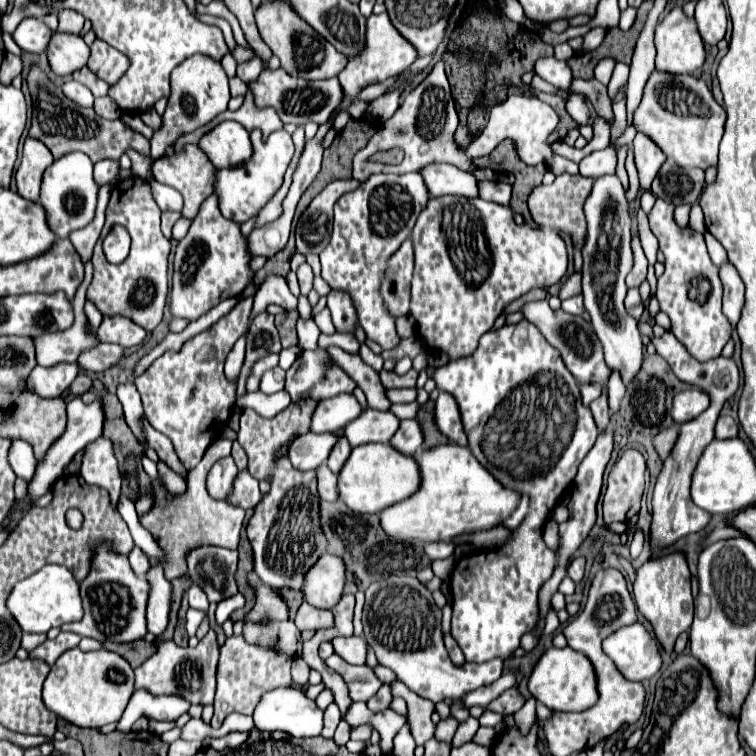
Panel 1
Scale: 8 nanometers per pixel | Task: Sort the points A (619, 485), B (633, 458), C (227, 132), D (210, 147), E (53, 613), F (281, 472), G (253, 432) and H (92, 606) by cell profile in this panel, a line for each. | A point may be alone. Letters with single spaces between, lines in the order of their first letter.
A B
C D
E
F G
H

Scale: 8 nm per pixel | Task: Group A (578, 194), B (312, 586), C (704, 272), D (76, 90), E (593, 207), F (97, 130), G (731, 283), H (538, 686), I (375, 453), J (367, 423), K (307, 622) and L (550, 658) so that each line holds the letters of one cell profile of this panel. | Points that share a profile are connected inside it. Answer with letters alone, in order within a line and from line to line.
A
B
C
D
E
F
G
H L
I
J
K

